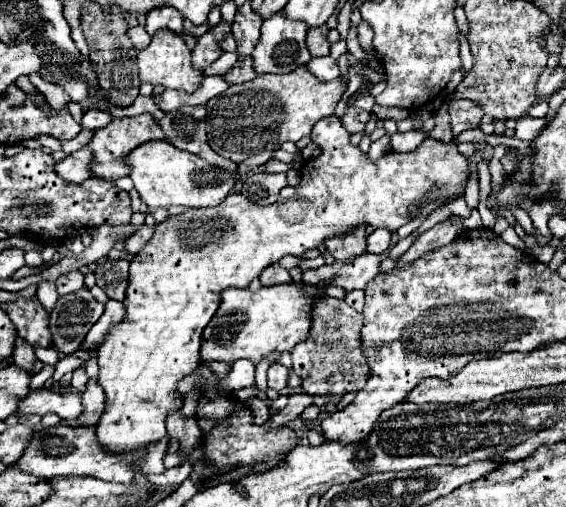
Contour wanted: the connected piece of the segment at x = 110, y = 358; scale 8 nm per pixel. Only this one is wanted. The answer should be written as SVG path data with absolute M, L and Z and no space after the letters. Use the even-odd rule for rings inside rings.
M336 116L316 122L310 138L322 148L322 154L304 162L300 184L282 188L276 204L258 206L246 200L242 194L230 194L218 206L168 216L164 222L156 224L154 236L132 258L128 290L124 298L126 316L120 324L106 332L106 338L98 348L98 382L106 394L106 410L100 418L96 434L100 444L104 444L104 448L112 454L132 454L166 436L168 414L180 410L184 404L176 384L200 366L202 332L216 314L216 300L220 302L224 288L248 288L250 280L260 276L266 266L280 262L280 258L288 254L300 256L330 236L346 234L356 226L388 228L396 232L400 226L410 222L410 206L420 202L424 196L430 196L428 202L434 202L438 198L464 192L470 158L462 156L454 142L442 144L434 138L426 138L412 152L402 154L390 150L374 162L366 152L344 138L344 126Z

